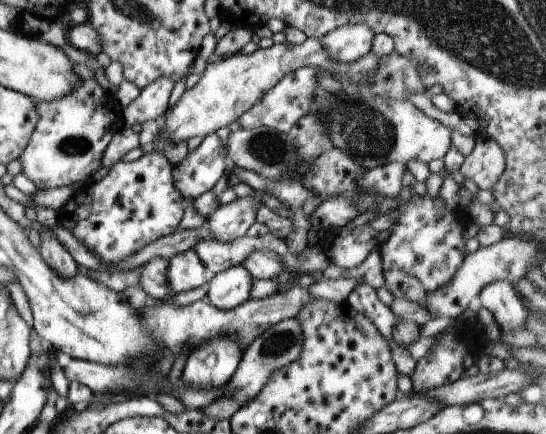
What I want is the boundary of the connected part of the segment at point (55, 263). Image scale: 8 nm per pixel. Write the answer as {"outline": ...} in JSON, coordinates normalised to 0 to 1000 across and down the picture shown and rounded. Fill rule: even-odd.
{"outline":[[[75,535],[73,585],[86,611],[114,645],[128,645],[145,620],[145,611],[93,535]]]}

